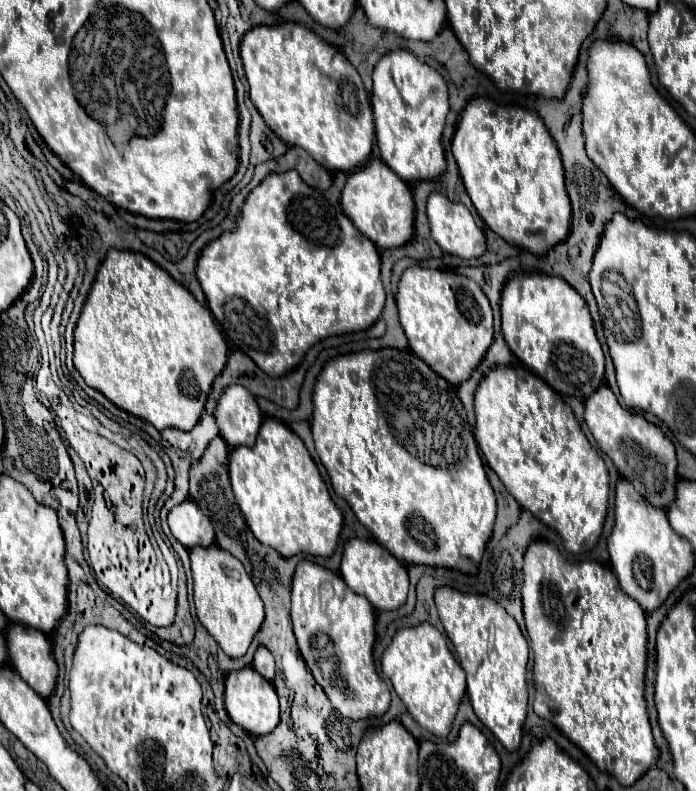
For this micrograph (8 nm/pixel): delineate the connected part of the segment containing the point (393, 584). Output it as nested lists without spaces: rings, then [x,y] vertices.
[[[353,537],[345,543],[341,559],[341,577],[345,579],[349,589],[365,595],[377,611],[395,611],[407,601],[407,591],[409,591],[407,567],[373,539]]]

